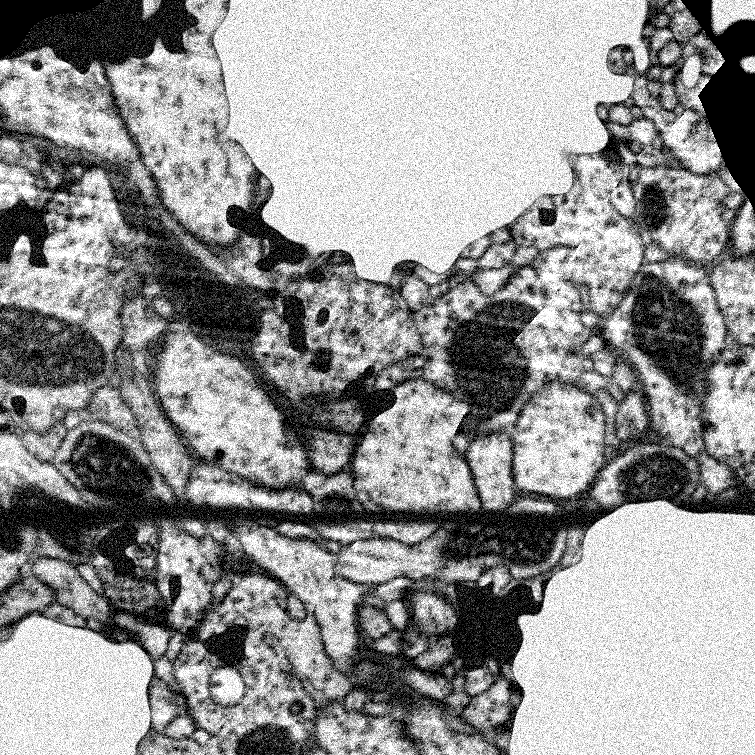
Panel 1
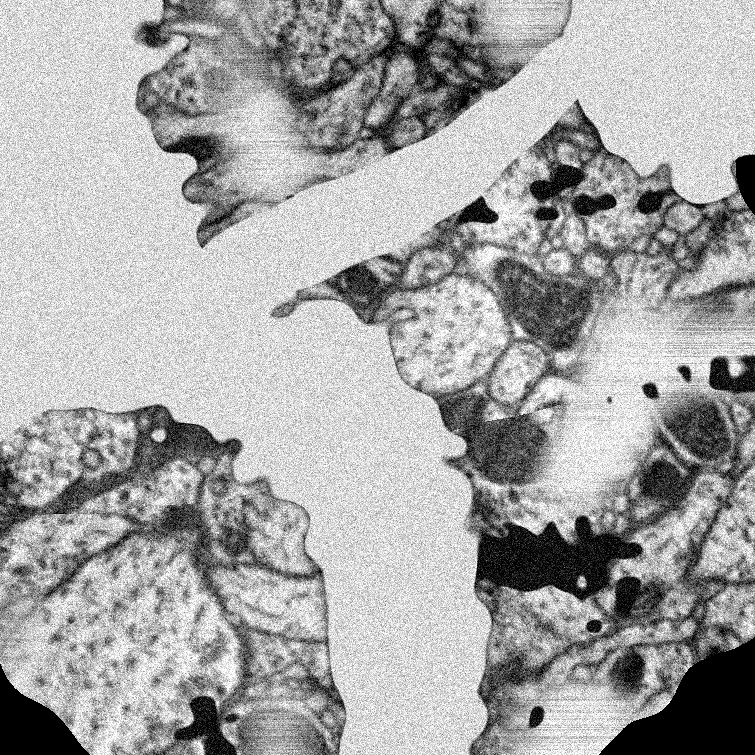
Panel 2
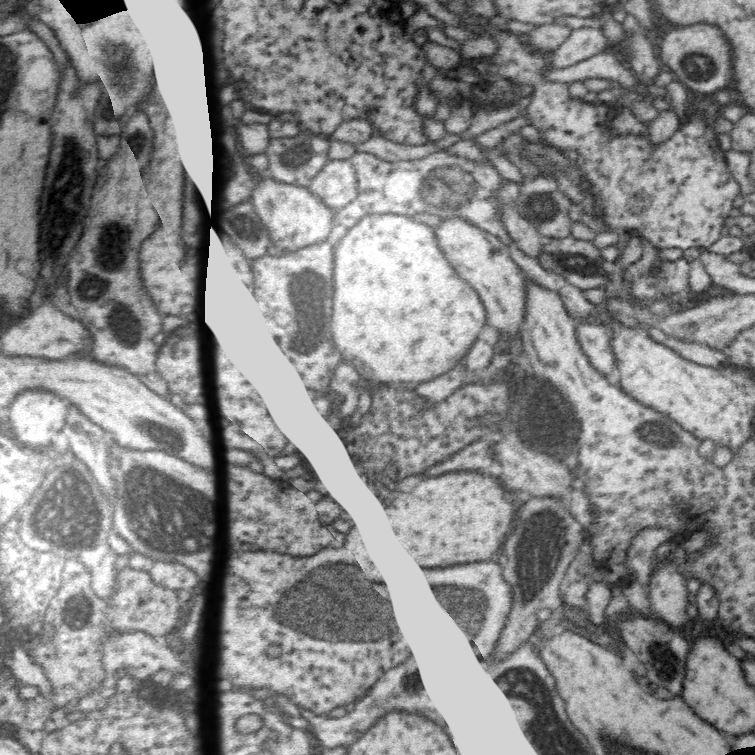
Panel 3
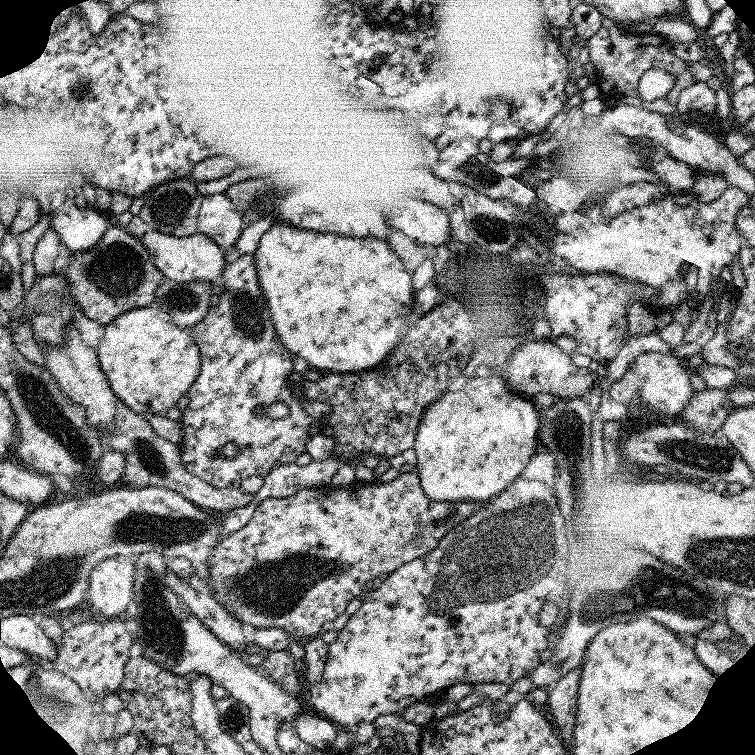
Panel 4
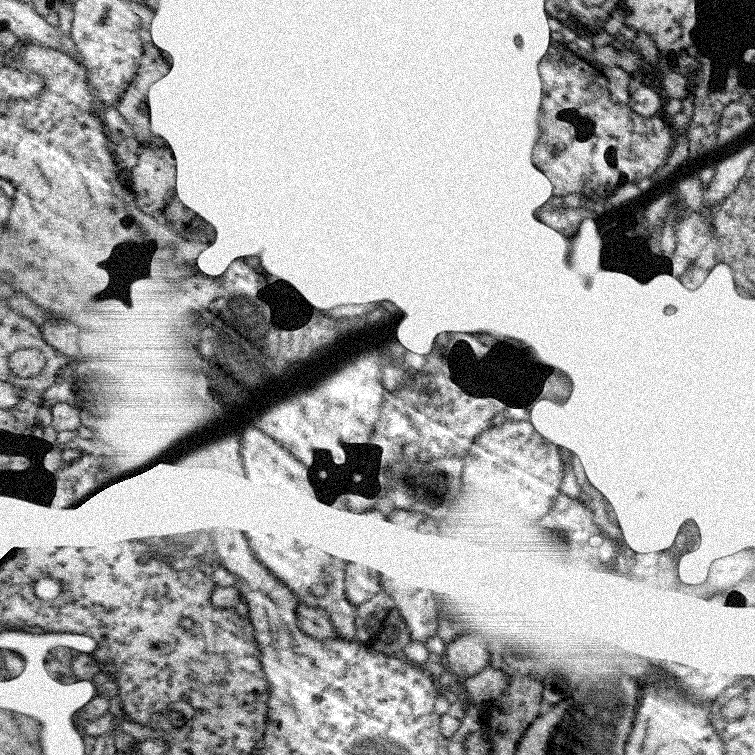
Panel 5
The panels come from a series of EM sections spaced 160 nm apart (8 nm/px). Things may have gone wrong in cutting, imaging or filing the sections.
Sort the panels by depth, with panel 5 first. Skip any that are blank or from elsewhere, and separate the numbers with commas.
5, 4, 3, 2, 1

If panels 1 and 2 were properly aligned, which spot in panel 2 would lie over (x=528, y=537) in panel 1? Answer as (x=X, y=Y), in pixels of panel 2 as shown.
(x=580, y=299)

